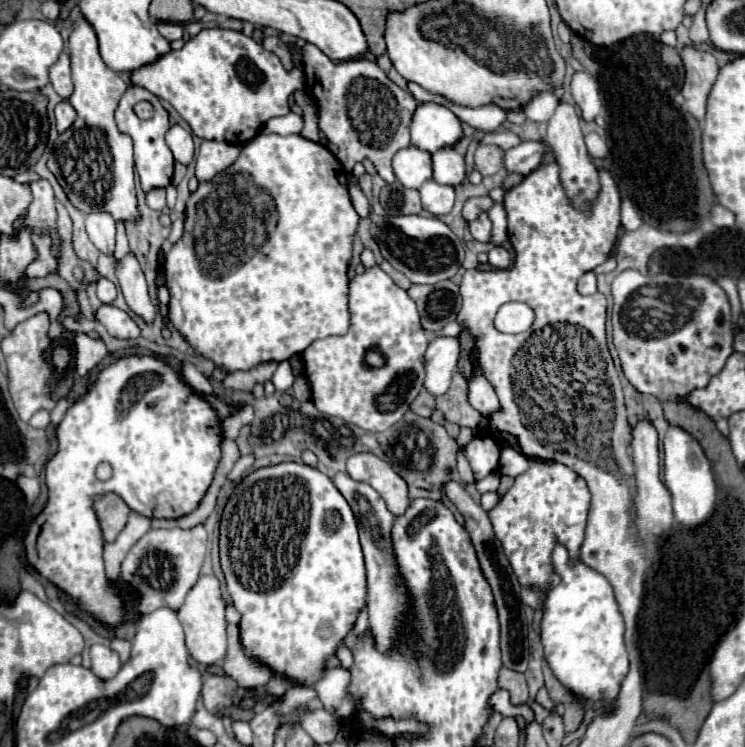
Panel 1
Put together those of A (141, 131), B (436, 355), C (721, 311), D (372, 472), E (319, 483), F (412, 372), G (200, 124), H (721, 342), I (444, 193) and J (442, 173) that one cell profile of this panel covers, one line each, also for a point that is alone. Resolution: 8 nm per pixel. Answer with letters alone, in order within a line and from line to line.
A
B
C H
D
E
F
G
I
J

